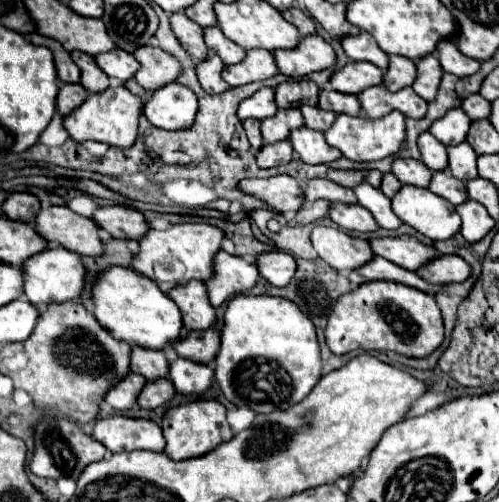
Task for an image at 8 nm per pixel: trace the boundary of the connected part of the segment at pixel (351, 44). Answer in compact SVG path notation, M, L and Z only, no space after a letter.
M360 31L358 35L350 35L342 39L342 47L346 51L346 55L354 61L370 61L374 65L378 65L380 69L388 67L388 55L376 45L374 37L370 33Z

